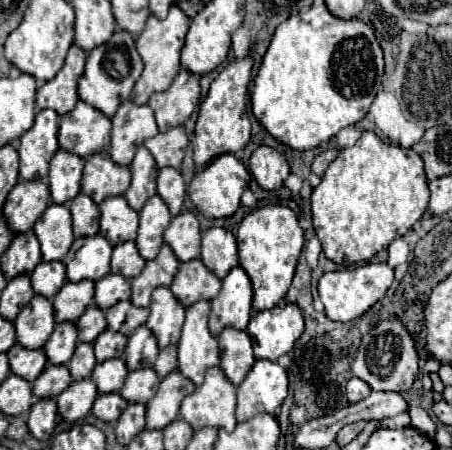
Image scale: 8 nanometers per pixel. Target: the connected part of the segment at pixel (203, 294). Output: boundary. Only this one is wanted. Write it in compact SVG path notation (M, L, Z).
M197 258L179 264L177 276L169 288L183 306L189 306L201 298L213 300L221 290L221 280Z

